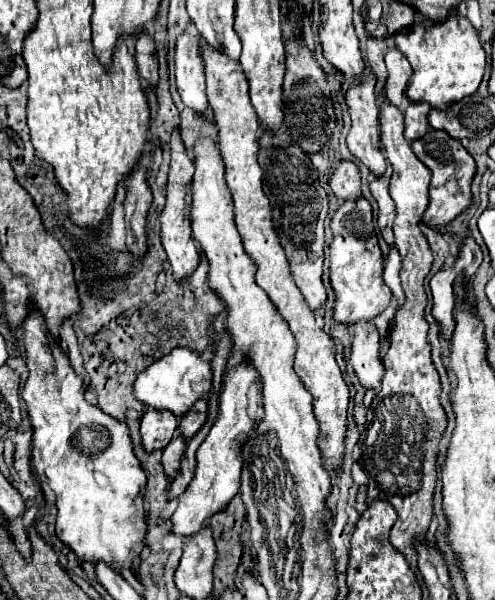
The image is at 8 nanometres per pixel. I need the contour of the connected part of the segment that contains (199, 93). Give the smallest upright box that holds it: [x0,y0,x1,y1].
[176,35,208,115]

